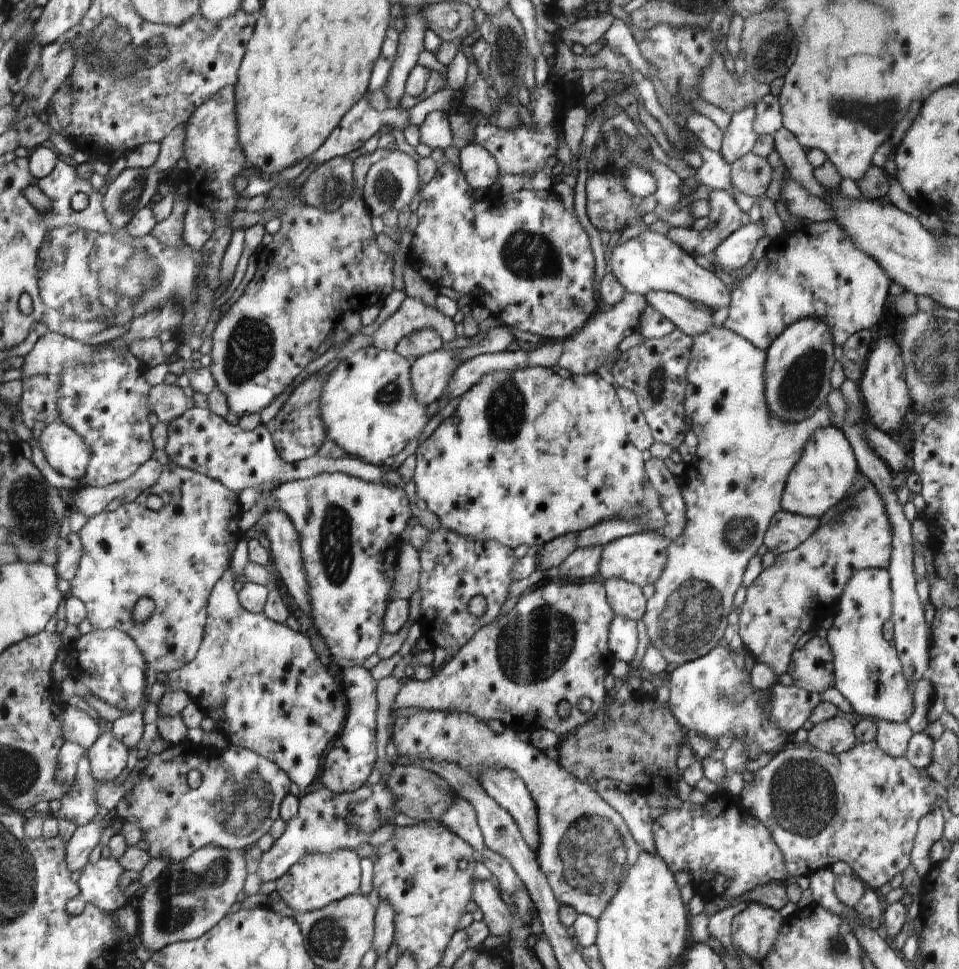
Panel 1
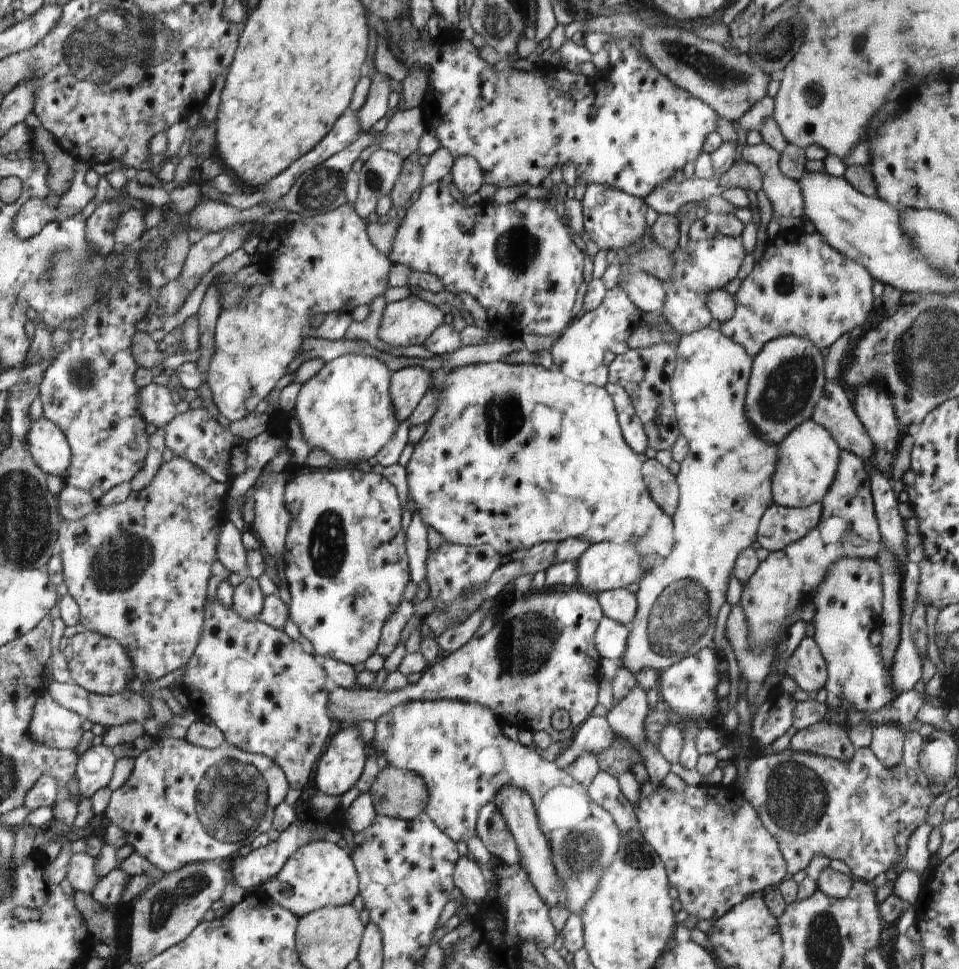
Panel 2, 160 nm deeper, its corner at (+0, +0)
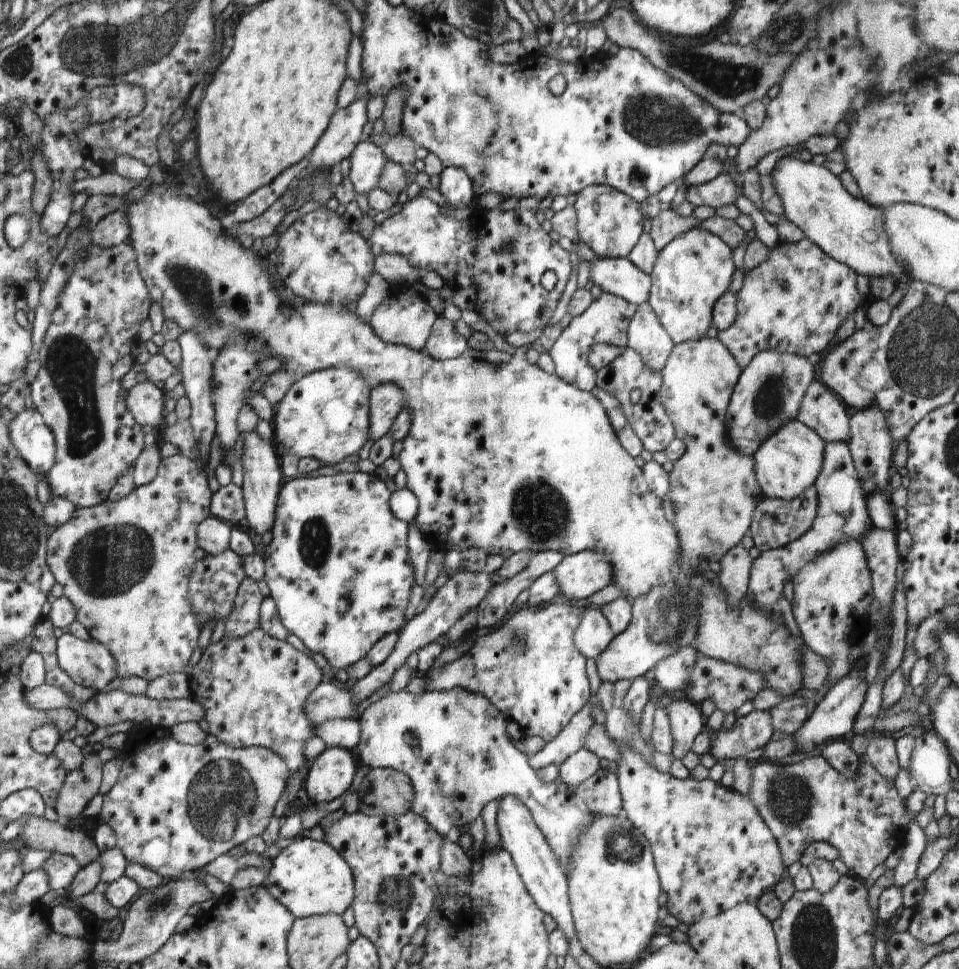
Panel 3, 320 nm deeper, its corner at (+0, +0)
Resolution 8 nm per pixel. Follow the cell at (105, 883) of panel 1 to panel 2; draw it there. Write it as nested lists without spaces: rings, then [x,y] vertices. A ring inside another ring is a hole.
[[[74,853],[69,860],[65,878],[74,891],[91,894],[92,889],[100,880],[95,871],[95,858],[88,853]]]

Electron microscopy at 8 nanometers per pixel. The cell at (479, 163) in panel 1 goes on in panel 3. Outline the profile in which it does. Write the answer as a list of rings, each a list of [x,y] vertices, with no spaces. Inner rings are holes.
[[[444,167],[439,177],[440,184],[437,189],[452,209],[468,207],[477,197],[471,178],[464,169]]]

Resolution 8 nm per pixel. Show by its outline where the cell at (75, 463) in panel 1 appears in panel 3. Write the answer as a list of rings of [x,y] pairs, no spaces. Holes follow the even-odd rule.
[[[26,407],[12,419],[10,437],[28,467],[36,474],[50,472],[56,458],[55,436],[36,409]]]

